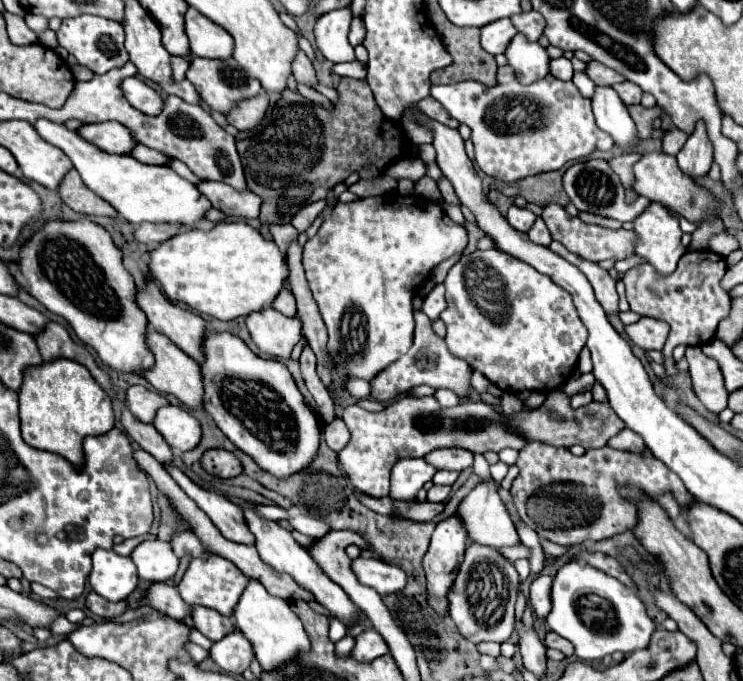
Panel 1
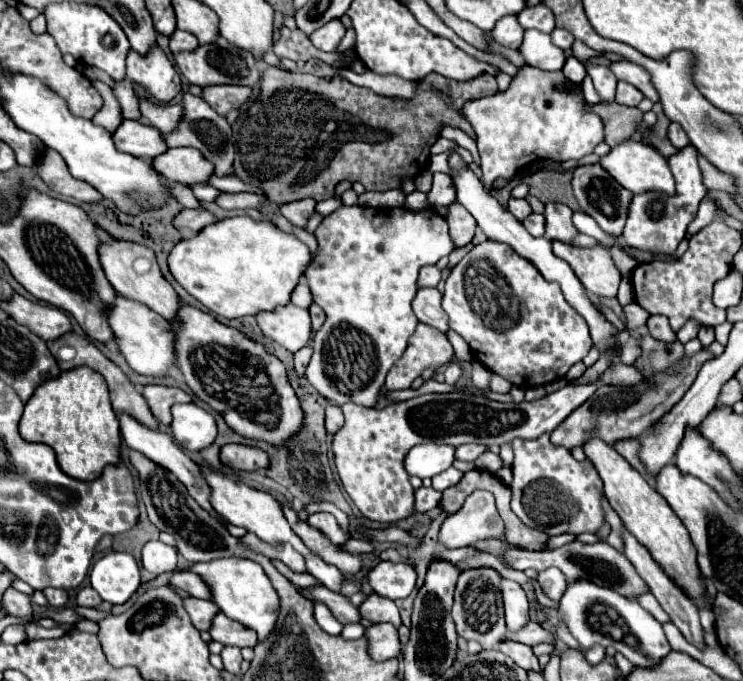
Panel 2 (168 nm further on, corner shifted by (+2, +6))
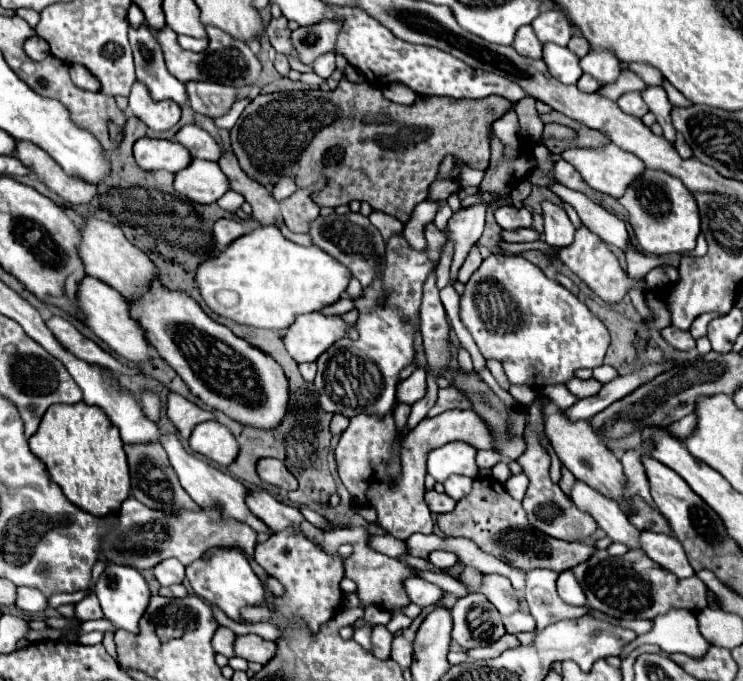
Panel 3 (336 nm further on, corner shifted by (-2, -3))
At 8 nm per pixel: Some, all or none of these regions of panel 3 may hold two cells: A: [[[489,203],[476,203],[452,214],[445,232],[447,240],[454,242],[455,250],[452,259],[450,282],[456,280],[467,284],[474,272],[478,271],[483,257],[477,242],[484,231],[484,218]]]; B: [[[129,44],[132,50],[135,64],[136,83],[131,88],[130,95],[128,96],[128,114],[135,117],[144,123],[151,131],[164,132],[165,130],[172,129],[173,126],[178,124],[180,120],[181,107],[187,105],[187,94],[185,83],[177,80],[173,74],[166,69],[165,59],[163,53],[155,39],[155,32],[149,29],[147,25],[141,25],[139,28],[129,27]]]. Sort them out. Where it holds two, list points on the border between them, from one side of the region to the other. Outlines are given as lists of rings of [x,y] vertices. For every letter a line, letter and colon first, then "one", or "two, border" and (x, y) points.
A: two, border (476, 245), (465, 257), (458, 271), (458, 279)
B: two, border (137, 82), (142, 85), (154, 102), (170, 99), (180, 107)

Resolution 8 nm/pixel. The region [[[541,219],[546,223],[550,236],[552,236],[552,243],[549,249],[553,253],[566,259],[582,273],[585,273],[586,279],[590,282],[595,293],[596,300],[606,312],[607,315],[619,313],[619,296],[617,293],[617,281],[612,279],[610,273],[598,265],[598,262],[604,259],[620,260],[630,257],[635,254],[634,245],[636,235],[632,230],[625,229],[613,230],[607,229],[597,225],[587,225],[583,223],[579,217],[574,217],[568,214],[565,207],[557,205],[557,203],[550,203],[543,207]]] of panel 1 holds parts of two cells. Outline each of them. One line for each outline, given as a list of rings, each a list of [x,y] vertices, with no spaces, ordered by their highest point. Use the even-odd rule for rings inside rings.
[[[550,203],[543,208],[541,219],[546,223],[550,236],[552,236],[553,240],[562,243],[568,251],[581,257],[581,259],[587,259],[591,262],[600,262],[604,261],[604,259],[624,260],[626,257],[635,254],[636,235],[632,230],[626,231],[622,228],[613,230],[597,225],[587,225],[579,217],[569,215],[566,208],[557,205],[557,203]]]
[[[552,240],[549,249],[553,253],[566,259],[582,273],[585,273],[586,279],[590,282],[595,293],[596,300],[606,312],[607,315],[619,313],[619,296],[617,293],[617,281],[612,279],[610,273],[598,265],[598,262],[591,262],[587,259],[581,259],[575,253],[572,253],[562,245],[562,243]]]

